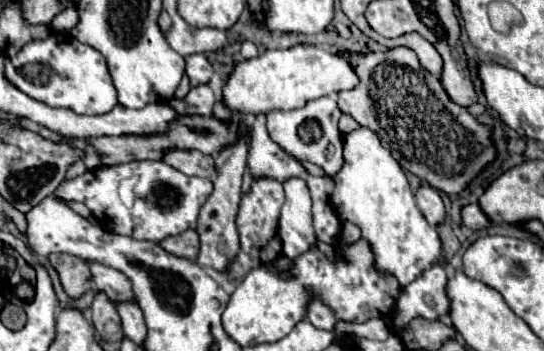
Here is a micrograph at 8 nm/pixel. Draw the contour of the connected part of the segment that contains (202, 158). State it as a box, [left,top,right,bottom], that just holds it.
[162,149,214,177]

